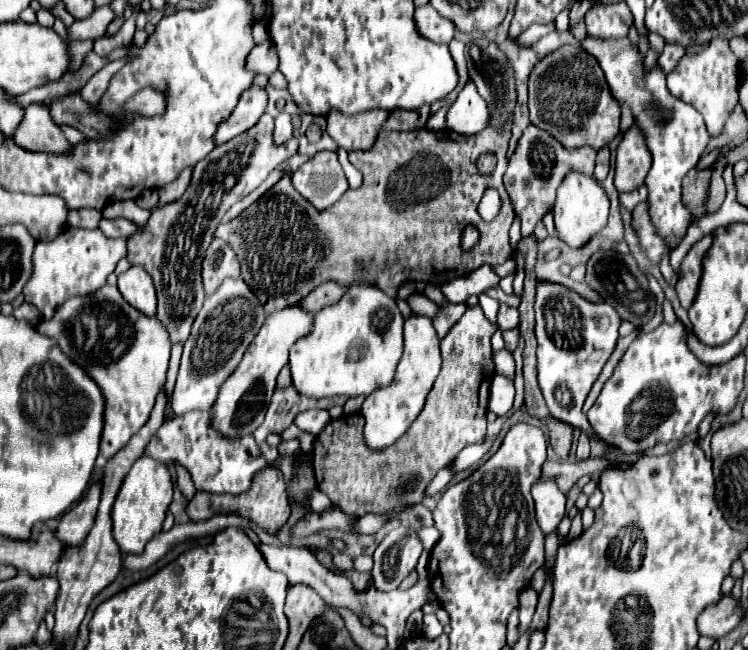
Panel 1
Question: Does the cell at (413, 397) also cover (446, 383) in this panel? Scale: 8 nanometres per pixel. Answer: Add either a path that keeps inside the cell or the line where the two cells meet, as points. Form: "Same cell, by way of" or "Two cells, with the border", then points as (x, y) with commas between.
Two cells, with the border (389, 446), (392, 446), (406, 433), (424, 408), (426, 397), (432, 390), (432, 385), (438, 378), (441, 369), (441, 340)

